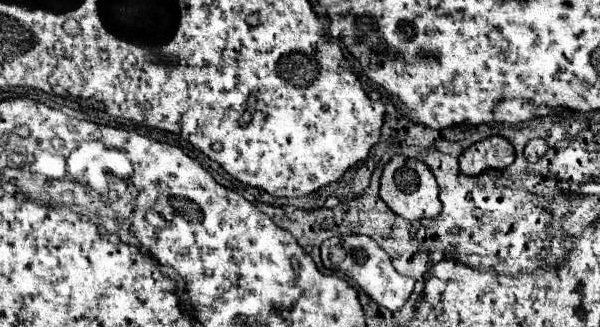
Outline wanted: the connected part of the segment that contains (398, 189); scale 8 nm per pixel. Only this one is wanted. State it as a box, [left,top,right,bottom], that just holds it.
[379,155,441,219]

